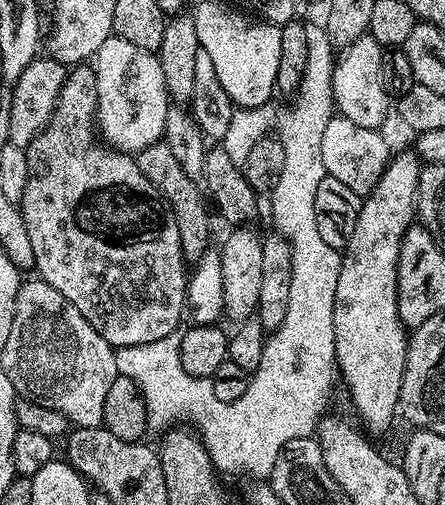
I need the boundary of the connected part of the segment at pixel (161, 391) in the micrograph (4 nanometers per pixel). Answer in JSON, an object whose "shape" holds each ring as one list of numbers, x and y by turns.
{"shape":[[308,22,306,23,306,38,308,39,308,57,306,58,306,70,304,71,304,77,300,82,300,87,296,89,294,93,293,102,289,108,284,108,281,112,268,112,267,107,253,108,251,110,236,110,232,113,232,121,230,122,230,130,228,131,229,137,235,138,240,136,236,140,236,144,241,150,247,150,253,147,254,140,256,138,264,138,269,135,268,124,273,124,276,127,274,132,275,139,282,142,282,150,284,151,284,161,282,162,282,174,278,178,278,182,272,187,270,193,270,199,272,199,272,220,276,223,276,228,281,232,283,239,292,247,292,266,294,268,294,274,290,278,290,306,286,306,286,318,282,322,282,326,276,329,275,332,271,333,267,337,264,349,262,350,262,362,258,362,258,366,253,372,250,373,248,378,248,389,246,394,242,394,242,398,238,398,234,402,222,402,216,394,214,394,214,388,211,377,199,377,190,375,185,372,185,368,181,366,180,348,182,338,184,337,185,327,180,325,176,327,170,334,166,334,164,338,160,338,158,342,154,342,150,345,141,347,138,351,133,353,136,362,133,364,132,361,121,357,117,361,117,371,128,378,130,378,139,388,140,393,143,396,143,400,146,402,147,408,147,422,148,429,151,433,157,432,157,434,169,431,172,427,175,427,176,422,192,422,196,428,195,431,198,433,200,439,204,444,204,448,211,456,212,465,217,471,221,473,228,472,230,474,248,474,254,478,264,478,264,480,271,477,274,462,277,461,278,454,286,446,286,442,294,442,294,438,306,438,312,436,316,431,316,426,320,422,321,418,325,415,326,409,324,407,328,404,328,395,332,392,332,372,337,371,336,367,336,343,334,342,334,290,338,290,338,274,340,273,340,257,341,253,335,248,326,246,326,241,322,238,322,234,318,234,318,222,316,221,316,215,314,214,314,194,318,194,318,182,322,182,322,178,326,175,324,170,324,164,320,161,320,147,322,146,322,134,326,130,326,122,330,122,330,118,334,115,334,101,332,98,332,69,334,67,334,49,330,38,328,37,328,31,324,28,323,23]]}

